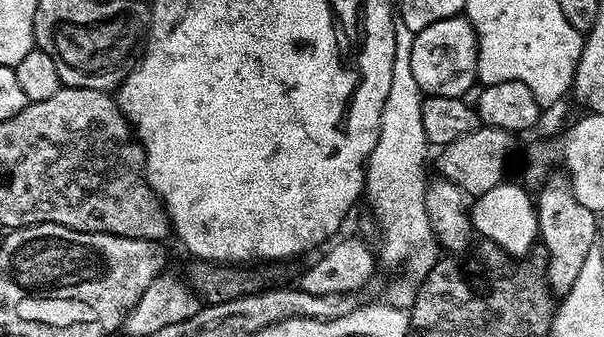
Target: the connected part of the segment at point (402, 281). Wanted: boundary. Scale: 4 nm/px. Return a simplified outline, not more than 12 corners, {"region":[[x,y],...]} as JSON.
{"region":[[394,32],[394,76],[364,172],[384,243],[408,272],[386,301],[411,311],[438,243],[426,212],[424,98],[413,34]]}

